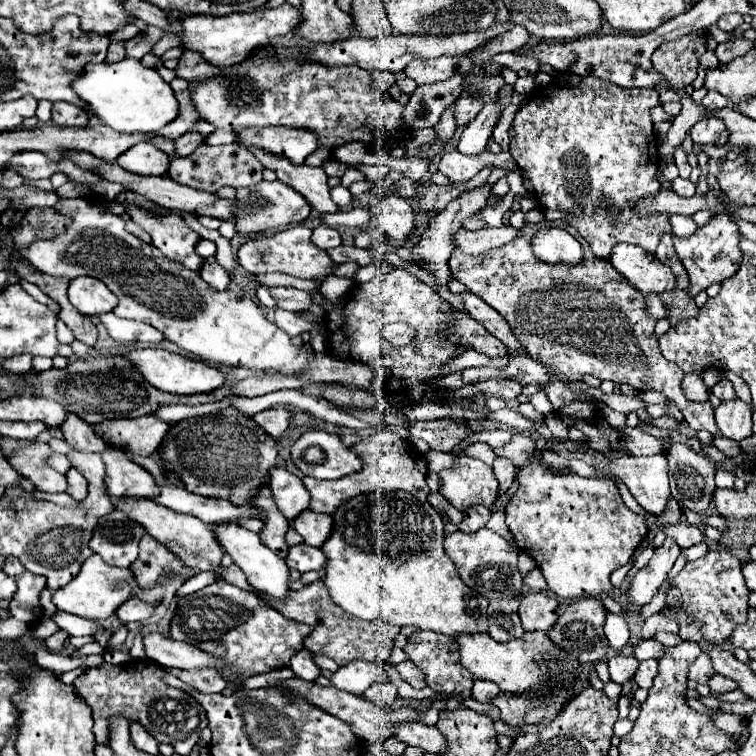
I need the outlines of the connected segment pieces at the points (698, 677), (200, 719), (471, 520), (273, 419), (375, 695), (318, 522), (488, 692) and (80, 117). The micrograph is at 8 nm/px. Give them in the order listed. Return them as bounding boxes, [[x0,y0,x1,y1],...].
[[687,653,713,683],[75,659,207,753],[459,505,491,533],[253,407,291,439],[365,681,397,707],[289,509,333,547],[471,679,501,703],[51,101,89,127]]

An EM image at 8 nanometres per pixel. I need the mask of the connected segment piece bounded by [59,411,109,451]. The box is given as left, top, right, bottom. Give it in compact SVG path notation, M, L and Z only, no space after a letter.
M67 411L67 417L59 429L63 437L79 451L105 451L109 447L109 443L103 441L103 437L99 437L95 429L87 421L81 421L81 417L75 413Z

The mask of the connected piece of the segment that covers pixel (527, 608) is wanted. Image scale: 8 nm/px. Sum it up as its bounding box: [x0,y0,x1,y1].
[519,593,559,631]

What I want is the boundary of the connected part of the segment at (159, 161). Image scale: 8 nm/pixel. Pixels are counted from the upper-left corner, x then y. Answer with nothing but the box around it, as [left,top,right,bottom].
[117,143,169,175]

